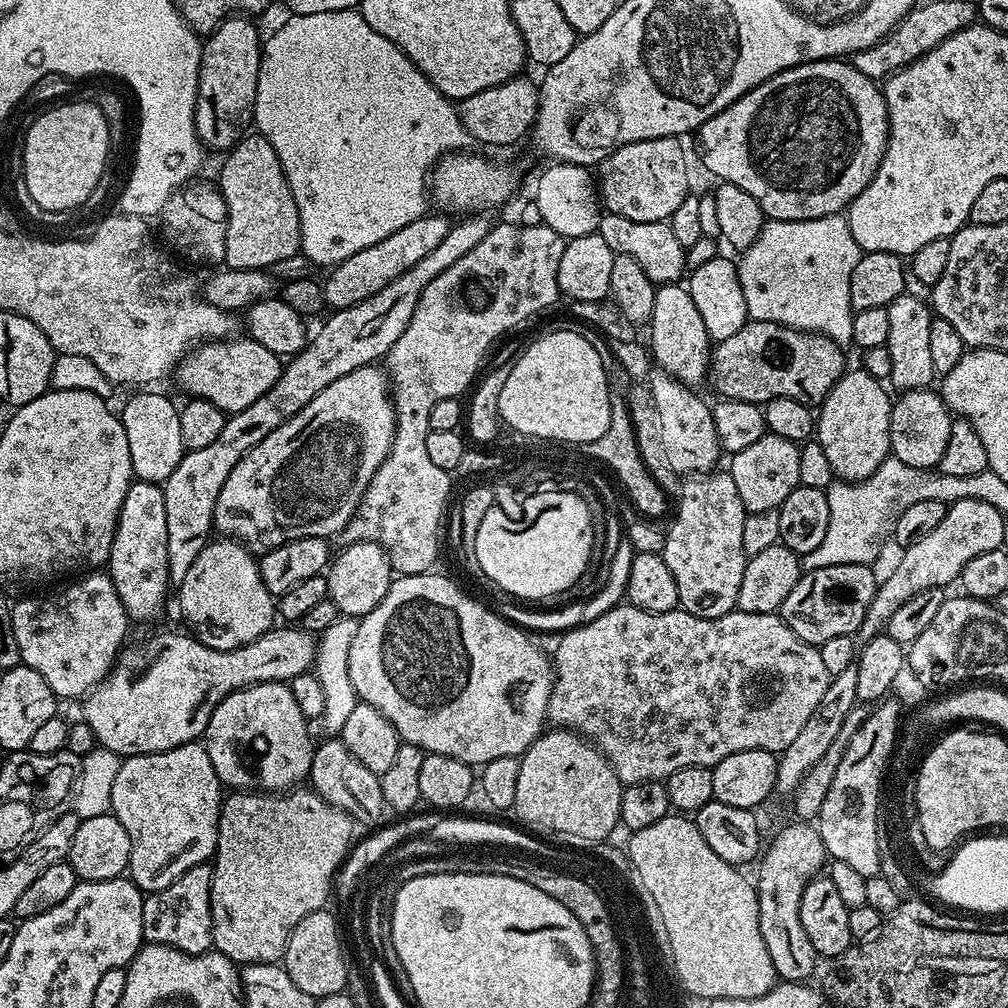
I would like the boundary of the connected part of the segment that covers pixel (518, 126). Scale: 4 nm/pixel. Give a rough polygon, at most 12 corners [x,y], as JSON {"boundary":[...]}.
{"boundary":[[513,76],[459,101],[475,143],[504,148],[531,133],[537,81]]}

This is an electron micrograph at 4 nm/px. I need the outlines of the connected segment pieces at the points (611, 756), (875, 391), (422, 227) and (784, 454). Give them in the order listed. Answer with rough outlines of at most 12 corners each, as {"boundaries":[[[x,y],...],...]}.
{"boundaries":[[[621,602],[548,720],[624,786],[785,752],[830,679],[774,612]],[[845,371],[814,420],[840,482],[892,450],[889,389]],[[426,214],[335,265],[322,284],[329,309],[390,286],[446,238]],[[768,432],[731,453],[745,513],[774,512],[801,487],[800,444]]]}

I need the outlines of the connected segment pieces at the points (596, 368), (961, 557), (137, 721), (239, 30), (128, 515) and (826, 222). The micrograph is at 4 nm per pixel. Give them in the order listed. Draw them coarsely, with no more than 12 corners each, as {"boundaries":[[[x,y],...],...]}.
{"boundaries":[[[547,332],[508,368],[502,416],[562,443],[610,430],[604,360]],[[966,498],[879,581],[858,633],[872,640],[922,590],[1004,548],[1006,518]],[[187,631],[125,651],[83,697],[121,758],[199,741],[231,692],[291,682],[317,637],[225,652]],[[233,14],[203,41],[196,134],[231,150],[254,120],[262,35]],[[128,485],[106,571],[129,621],[168,596],[166,498]],[[844,214],[768,220],[738,260],[749,320],[852,344]]]}

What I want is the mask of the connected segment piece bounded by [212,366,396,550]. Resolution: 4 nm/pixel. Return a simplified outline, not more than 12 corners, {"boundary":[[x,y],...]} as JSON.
{"boundary":[[330,382],[230,470],[213,529],[252,550],[343,533],[396,408]]}

